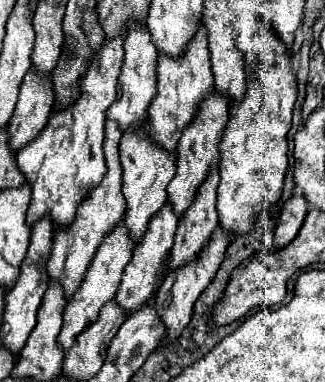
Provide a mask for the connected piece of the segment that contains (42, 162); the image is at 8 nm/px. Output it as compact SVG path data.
M116 38L102 44L82 78L82 96L68 110L52 114L48 126L40 132L40 136L16 154L18 168L26 176L26 182L32 190L30 208L26 214L26 224L30 228L44 216L52 220L54 228L68 228L76 218L76 208L80 202L88 198L88 194L100 184L106 174L102 150L106 124L104 110L116 98L116 80L120 76L124 56L122 42L124 38Z

